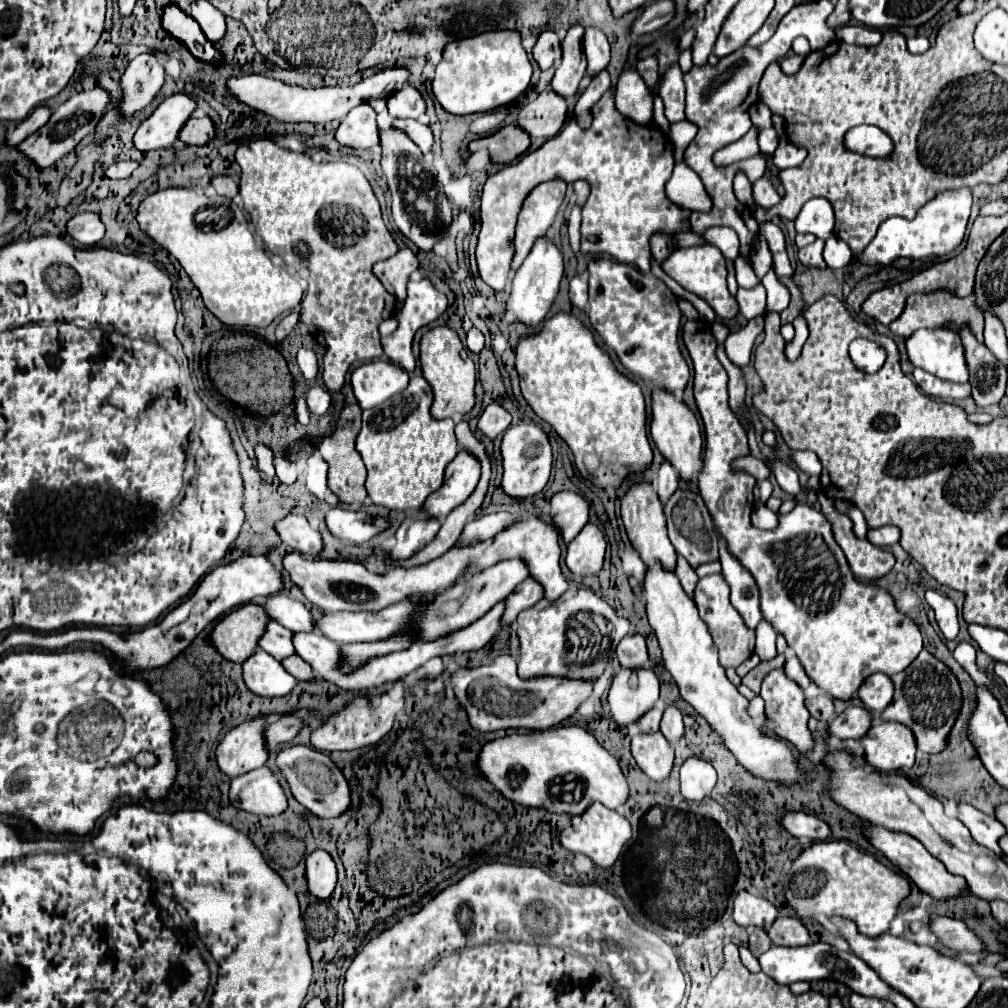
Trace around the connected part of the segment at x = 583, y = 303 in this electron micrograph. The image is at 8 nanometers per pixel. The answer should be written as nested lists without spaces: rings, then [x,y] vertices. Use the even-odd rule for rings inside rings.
[[[575,276],[571,280],[569,298],[571,298],[573,306],[577,306],[581,310],[587,310],[587,280],[583,276]]]

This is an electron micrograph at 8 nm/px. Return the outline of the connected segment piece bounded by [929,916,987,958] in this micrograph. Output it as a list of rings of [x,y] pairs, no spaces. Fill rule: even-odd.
[[[937,916],[929,926],[937,936],[941,936],[941,940],[949,938],[949,942],[947,940],[943,940],[943,942],[949,944],[951,950],[959,950],[959,952],[969,950],[969,952],[979,954],[981,958],[987,956],[985,944],[973,930],[967,928],[967,924],[963,920],[951,918],[951,916]]]

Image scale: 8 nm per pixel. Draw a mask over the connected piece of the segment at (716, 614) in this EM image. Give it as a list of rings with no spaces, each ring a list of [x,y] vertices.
[[[711,574],[705,576],[697,582],[695,588],[695,604],[699,608],[699,614],[703,618],[703,622],[709,628],[709,634],[713,636],[713,644],[719,650],[719,662],[729,668],[737,668],[741,662],[745,662],[755,648],[755,632],[749,630],[743,624],[743,618],[739,616],[739,612],[731,606],[729,602],[729,584],[725,582],[725,578],[721,574]]]

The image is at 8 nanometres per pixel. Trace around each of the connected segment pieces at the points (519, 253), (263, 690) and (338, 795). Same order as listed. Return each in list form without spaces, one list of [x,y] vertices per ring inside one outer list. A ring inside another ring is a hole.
[[[561,180],[543,182],[525,198],[519,220],[517,220],[517,232],[515,232],[515,258],[513,258],[513,270],[521,266],[525,256],[531,252],[535,240],[539,236],[545,236],[549,226],[555,220],[555,214],[565,198],[567,184]]]
[[[261,648],[243,664],[243,678],[253,694],[267,698],[287,696],[297,686],[297,680],[281,666],[281,662]]]
[[[307,746],[285,748],[277,756],[277,764],[285,774],[295,800],[303,804],[307,810],[311,810],[315,816],[337,818],[351,808],[351,790],[347,778],[323,752],[317,752],[315,748],[307,748]]]

